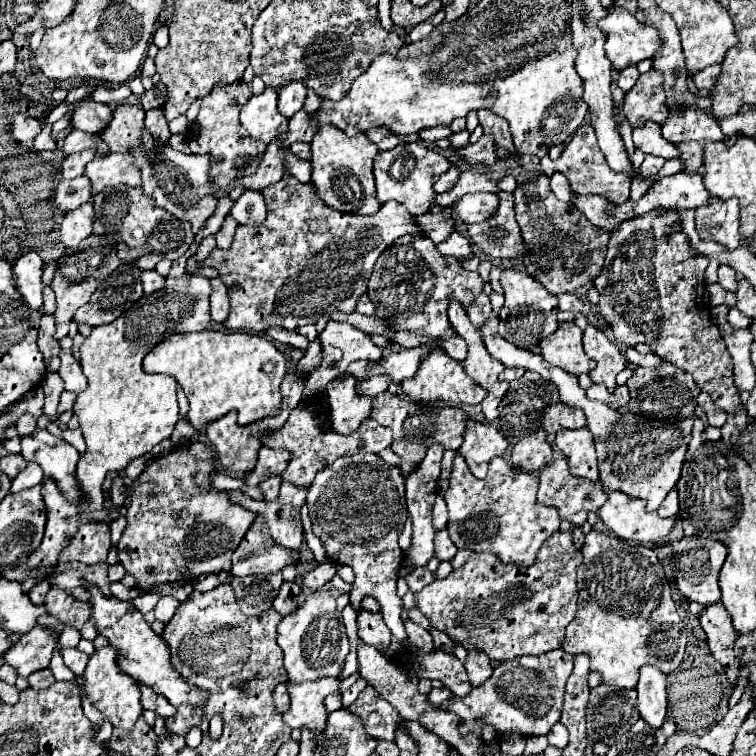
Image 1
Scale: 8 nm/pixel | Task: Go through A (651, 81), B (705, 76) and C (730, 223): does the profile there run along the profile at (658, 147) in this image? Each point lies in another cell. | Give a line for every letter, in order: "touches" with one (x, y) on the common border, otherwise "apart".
A: touches (646, 122)
B: apart
C: apart

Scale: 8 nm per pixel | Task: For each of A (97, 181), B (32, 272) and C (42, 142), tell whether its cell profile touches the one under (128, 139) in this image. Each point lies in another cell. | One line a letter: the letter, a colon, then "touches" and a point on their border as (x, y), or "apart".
A: touches (119, 152)
B: apart
C: apart

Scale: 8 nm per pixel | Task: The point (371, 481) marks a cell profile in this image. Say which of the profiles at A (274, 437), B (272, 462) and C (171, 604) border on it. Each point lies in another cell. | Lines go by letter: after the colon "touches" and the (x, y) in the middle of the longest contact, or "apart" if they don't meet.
A: touches (336, 459)
B: apart
C: apart

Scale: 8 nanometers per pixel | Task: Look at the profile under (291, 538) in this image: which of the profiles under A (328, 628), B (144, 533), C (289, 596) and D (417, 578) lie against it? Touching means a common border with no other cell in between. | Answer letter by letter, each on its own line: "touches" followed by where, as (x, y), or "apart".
A: apart
B: touches (239, 505)
C: apart
D: apart

